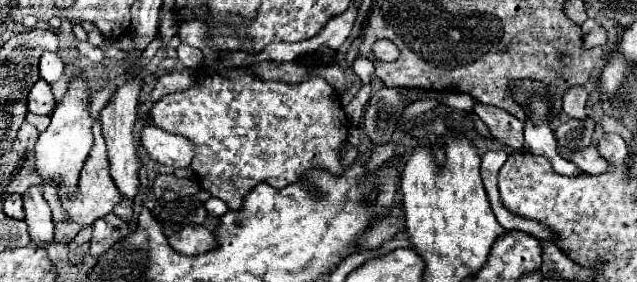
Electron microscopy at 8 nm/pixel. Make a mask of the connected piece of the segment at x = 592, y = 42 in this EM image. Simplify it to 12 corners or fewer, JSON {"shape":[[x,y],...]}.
{"shape":[[596,19],[582,23],[584,45],[606,43],[606,29]]}

